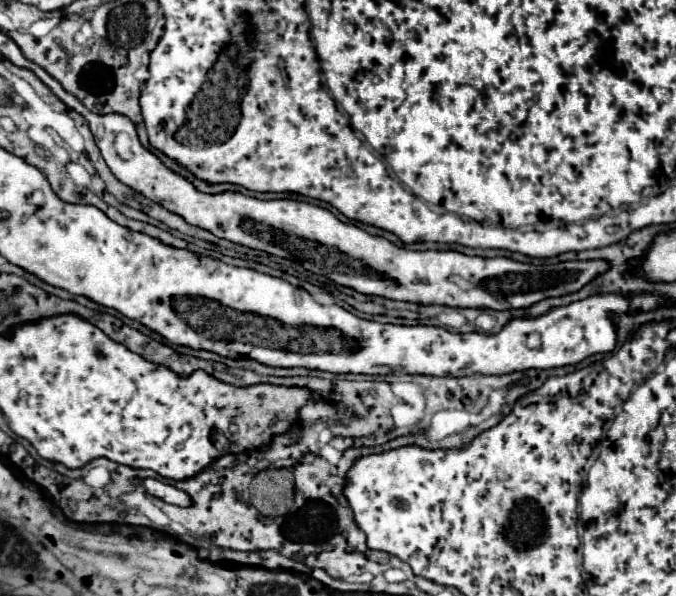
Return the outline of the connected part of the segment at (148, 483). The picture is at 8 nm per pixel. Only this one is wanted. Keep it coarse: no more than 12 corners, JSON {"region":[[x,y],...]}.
{"region":[[141,479],[141,485],[149,495],[179,503],[191,505],[187,493],[167,485],[159,479]]}

